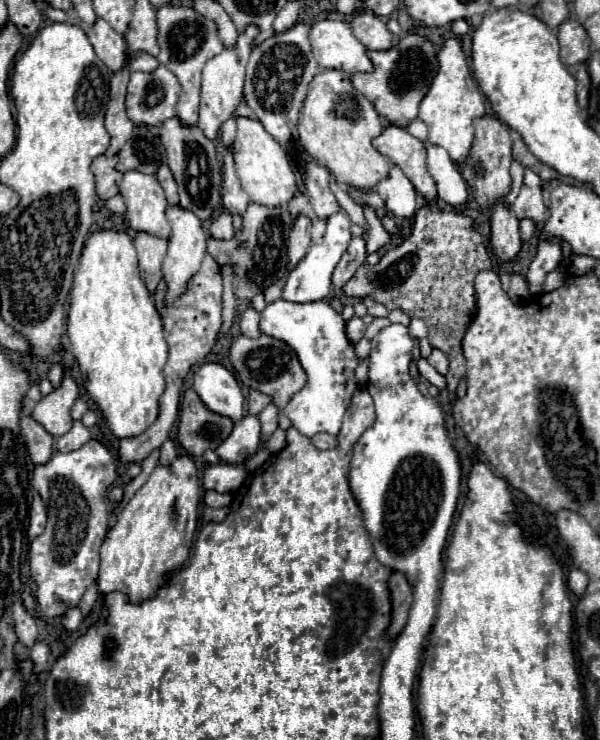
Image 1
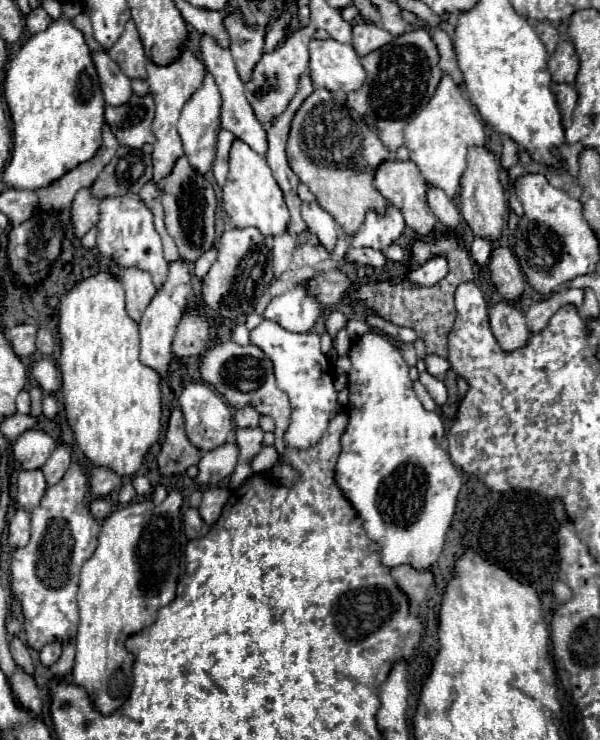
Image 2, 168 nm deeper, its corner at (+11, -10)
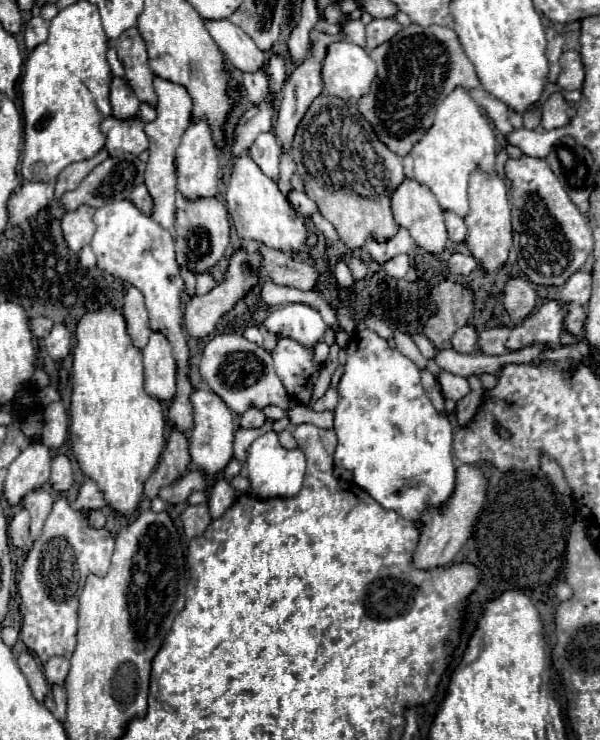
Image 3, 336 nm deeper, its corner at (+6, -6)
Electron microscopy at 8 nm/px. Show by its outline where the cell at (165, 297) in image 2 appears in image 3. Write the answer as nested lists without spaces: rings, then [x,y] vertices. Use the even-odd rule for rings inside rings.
[[[152,330],[150,340],[142,350],[142,354],[144,354],[144,376],[146,376],[144,390],[156,396],[158,400],[170,400],[176,394],[176,374],[178,374],[178,364],[174,360],[174,350],[170,348],[170,340],[166,340],[162,332]]]

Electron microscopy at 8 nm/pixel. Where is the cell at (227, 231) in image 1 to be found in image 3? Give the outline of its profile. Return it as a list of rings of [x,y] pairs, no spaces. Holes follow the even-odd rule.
[[[210,272],[198,274],[196,280],[198,280],[196,282],[196,294],[206,294],[206,292],[210,292],[216,286],[216,280],[214,280],[214,276]]]

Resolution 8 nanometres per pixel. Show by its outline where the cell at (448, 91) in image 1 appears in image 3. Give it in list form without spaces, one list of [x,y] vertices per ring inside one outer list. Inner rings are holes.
[[[454,88],[454,92],[450,92],[450,96],[442,100],[436,110],[434,124],[426,130],[426,136],[418,144],[414,144],[410,154],[414,158],[414,178],[434,192],[444,210],[452,210],[458,216],[466,216],[468,176],[474,168],[494,172],[496,140],[488,118],[484,116],[482,108],[470,98],[468,90]]]

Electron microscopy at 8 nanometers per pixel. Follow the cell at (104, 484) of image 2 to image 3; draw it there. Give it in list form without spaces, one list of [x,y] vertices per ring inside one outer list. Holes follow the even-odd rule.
[[[86,480],[78,492],[78,498],[72,502],[72,508],[76,510],[100,510],[106,506],[106,500],[102,496],[102,490],[94,484],[94,480]]]

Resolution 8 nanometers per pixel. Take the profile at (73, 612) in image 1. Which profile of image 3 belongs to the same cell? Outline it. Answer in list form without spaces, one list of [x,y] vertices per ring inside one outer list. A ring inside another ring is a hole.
[[[52,656],[44,664],[44,676],[48,678],[50,684],[64,682],[66,674],[68,674],[68,668],[70,668],[70,660],[68,658],[64,658],[64,656]]]

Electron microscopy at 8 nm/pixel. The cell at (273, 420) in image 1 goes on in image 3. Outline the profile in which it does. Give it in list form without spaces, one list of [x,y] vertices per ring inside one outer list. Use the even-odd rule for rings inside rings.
[[[266,420],[266,424],[262,428],[256,428],[256,430],[246,430],[246,428],[240,428],[236,434],[234,434],[234,458],[240,462],[240,464],[246,464],[246,454],[248,454],[248,448],[252,446],[252,442],[266,434],[268,430],[272,428],[272,422]]]

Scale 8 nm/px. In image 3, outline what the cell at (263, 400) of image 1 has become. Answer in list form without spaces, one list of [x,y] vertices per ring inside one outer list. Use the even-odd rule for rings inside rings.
[[[248,408],[242,416],[240,416],[240,424],[242,424],[242,428],[260,428],[262,424],[264,424],[264,414],[262,414],[262,410],[258,410],[258,408]]]

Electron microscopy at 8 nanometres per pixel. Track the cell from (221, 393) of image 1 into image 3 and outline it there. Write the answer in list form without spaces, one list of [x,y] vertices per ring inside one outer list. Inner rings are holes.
[[[194,390],[190,396],[190,402],[194,408],[194,426],[188,432],[192,462],[198,468],[206,470],[208,474],[218,474],[232,458],[232,442],[234,442],[232,410],[212,390]]]

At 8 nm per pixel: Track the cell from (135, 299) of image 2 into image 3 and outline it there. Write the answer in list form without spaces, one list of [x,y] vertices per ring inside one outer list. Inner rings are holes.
[[[130,286],[124,298],[124,316],[128,322],[128,334],[132,336],[134,344],[138,348],[144,348],[150,336],[150,320],[148,320],[148,310],[144,304],[144,296],[138,288]]]

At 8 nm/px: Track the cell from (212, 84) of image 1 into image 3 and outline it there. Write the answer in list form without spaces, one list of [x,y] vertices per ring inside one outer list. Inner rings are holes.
[[[196,120],[190,122],[186,128],[182,142],[176,150],[176,170],[178,170],[178,190],[188,196],[188,198],[198,198],[198,196],[216,196],[218,192],[218,150],[214,144],[212,128],[208,120]]]

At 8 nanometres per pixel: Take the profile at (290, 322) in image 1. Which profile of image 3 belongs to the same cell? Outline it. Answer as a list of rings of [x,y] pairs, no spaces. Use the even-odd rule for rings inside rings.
[[[276,336],[272,358],[276,374],[282,380],[286,392],[300,400],[302,406],[308,406],[322,368],[314,360],[314,350],[298,344],[298,340],[290,340],[290,336]]]

